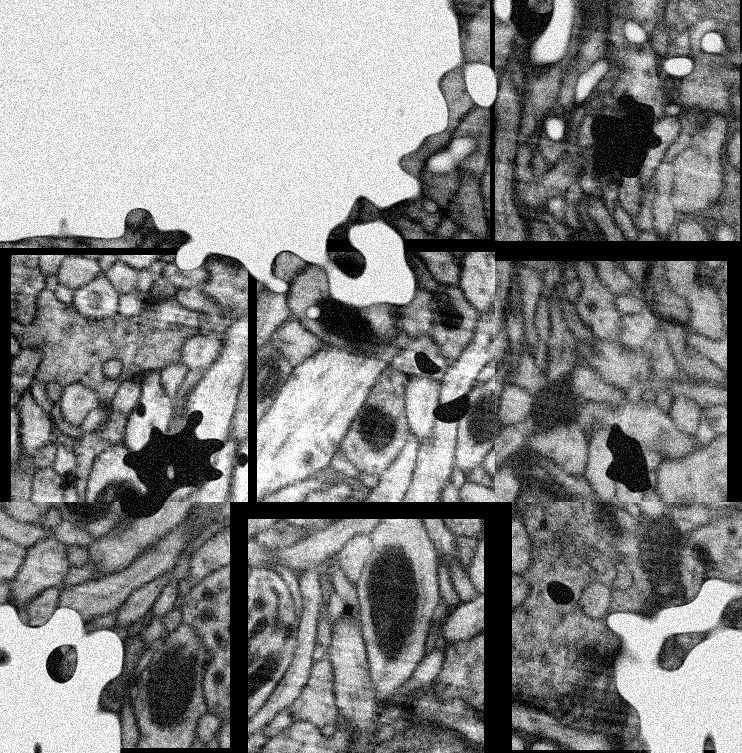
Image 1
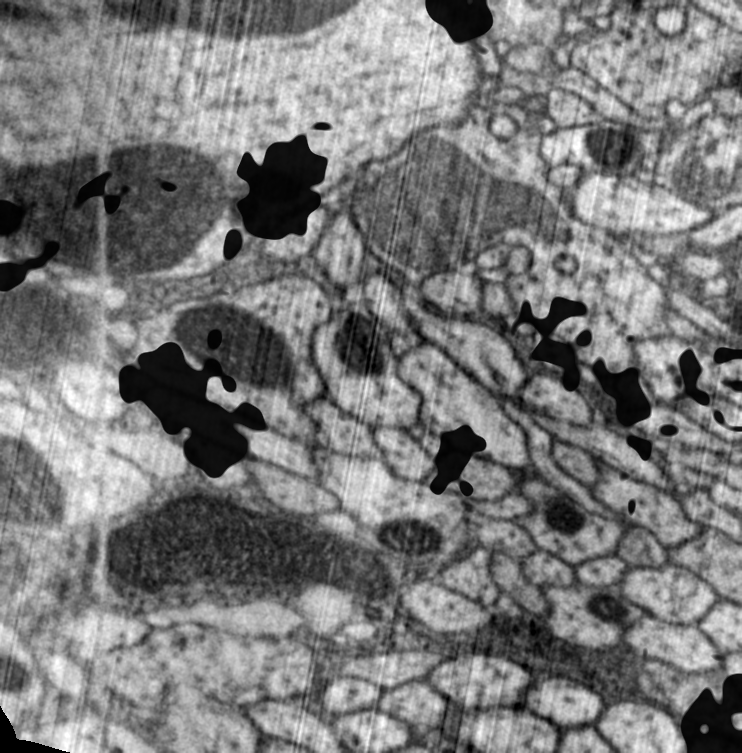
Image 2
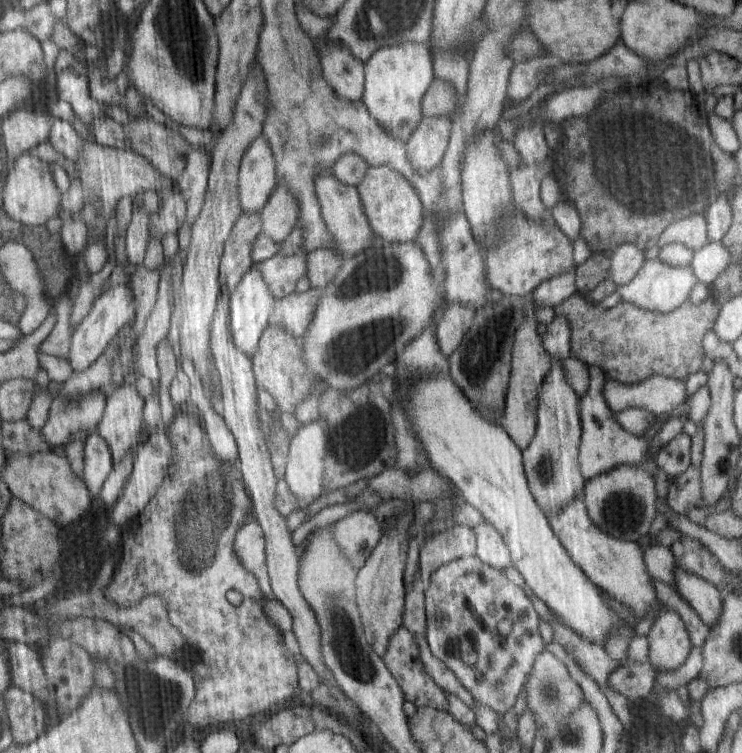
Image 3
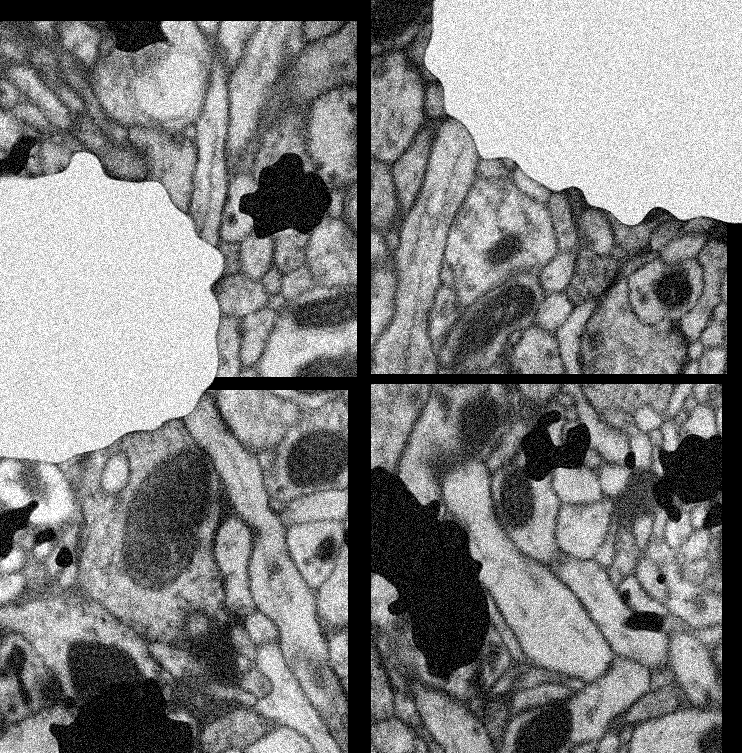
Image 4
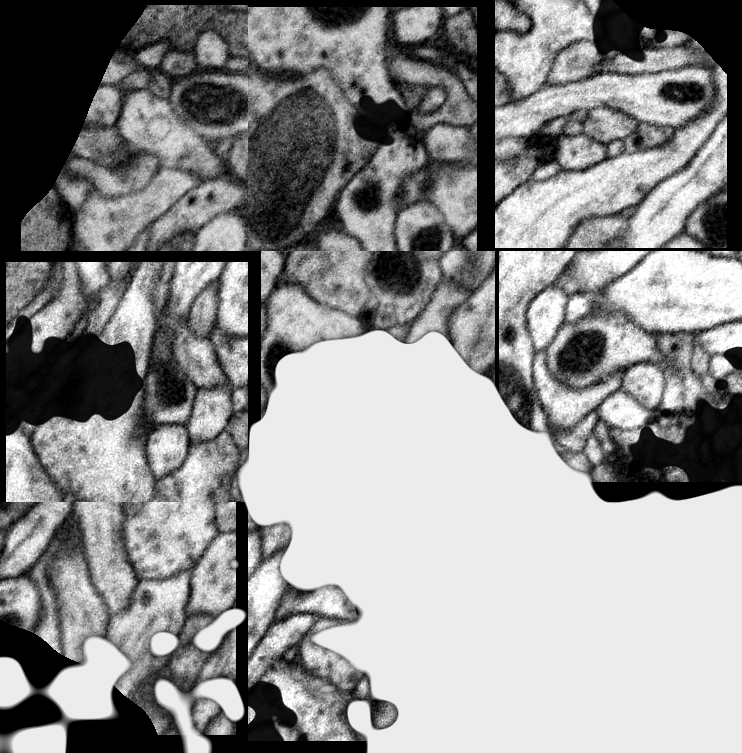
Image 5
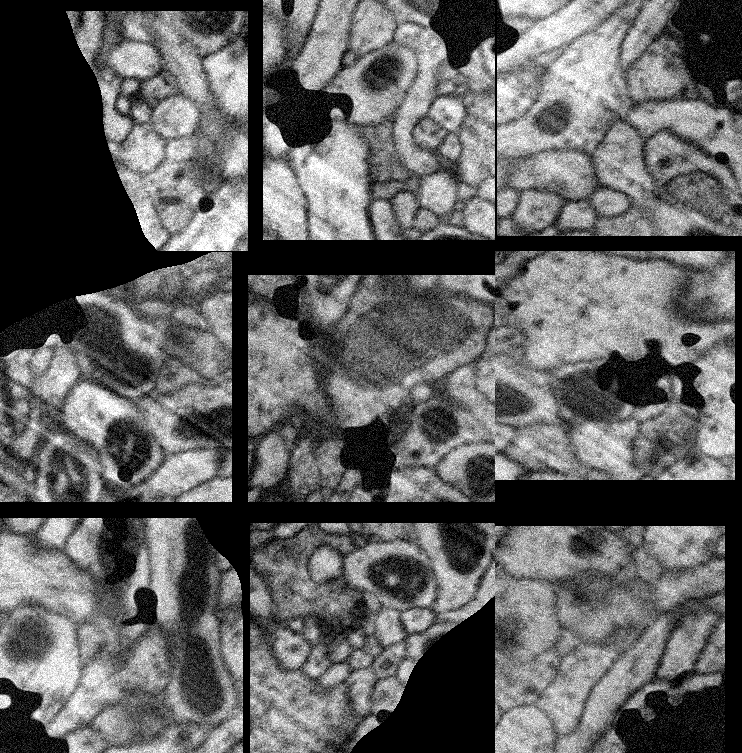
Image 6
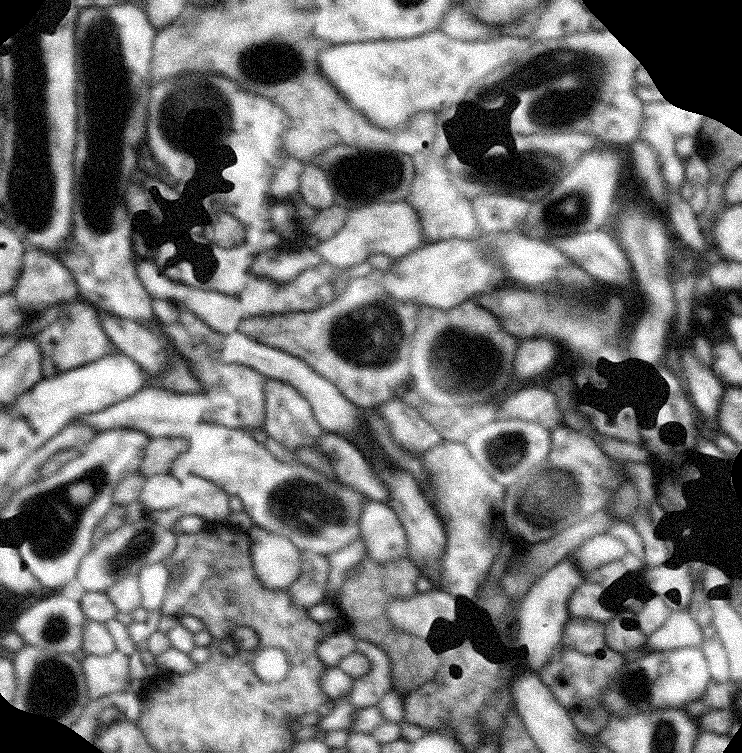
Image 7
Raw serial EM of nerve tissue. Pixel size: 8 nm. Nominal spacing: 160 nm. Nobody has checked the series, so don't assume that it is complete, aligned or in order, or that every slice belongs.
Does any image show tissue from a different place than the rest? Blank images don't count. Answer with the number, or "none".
2

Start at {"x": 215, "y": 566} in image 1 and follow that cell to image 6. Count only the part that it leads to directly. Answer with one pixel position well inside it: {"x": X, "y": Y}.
{"x": 373, "y": 27}

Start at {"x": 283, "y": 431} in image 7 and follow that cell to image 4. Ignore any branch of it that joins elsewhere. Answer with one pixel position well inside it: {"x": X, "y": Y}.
{"x": 337, "y": 257}

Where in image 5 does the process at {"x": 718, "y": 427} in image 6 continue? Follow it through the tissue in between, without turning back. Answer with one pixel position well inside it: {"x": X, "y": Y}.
{"x": 169, "y": 528}

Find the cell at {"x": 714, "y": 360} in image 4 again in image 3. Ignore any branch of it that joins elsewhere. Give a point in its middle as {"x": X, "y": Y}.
{"x": 702, "y": 487}

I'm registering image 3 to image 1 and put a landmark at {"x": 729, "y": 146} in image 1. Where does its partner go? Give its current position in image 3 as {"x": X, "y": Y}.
{"x": 9, "y": 157}

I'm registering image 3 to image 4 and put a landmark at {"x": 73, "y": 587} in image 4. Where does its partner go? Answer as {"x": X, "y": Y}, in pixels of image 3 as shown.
{"x": 107, "y": 588}

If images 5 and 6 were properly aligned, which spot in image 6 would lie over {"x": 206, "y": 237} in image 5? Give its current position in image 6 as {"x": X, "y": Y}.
{"x": 202, "y": 451}

